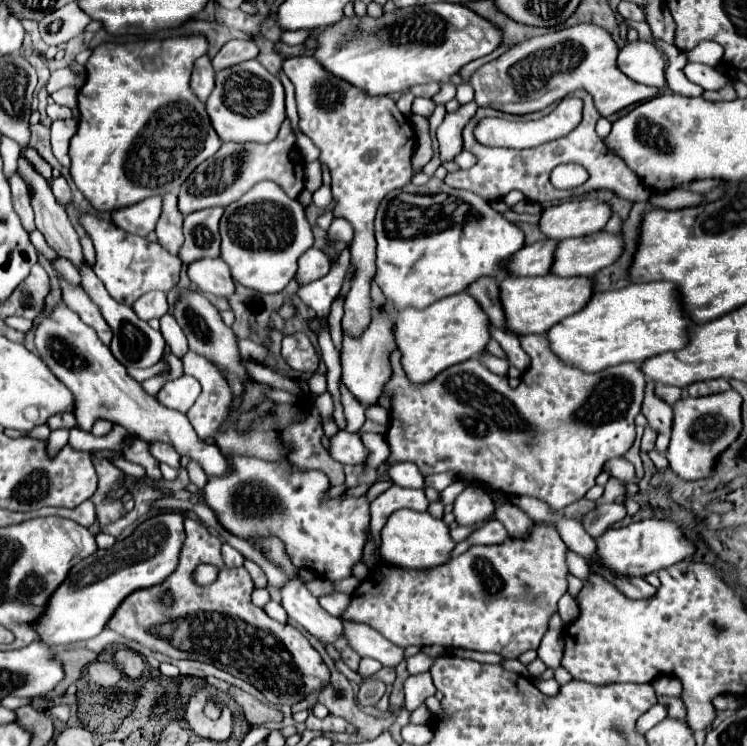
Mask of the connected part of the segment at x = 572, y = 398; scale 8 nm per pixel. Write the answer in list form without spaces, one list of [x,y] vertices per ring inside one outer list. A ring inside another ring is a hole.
[[[547,334],[523,335],[519,340],[531,361],[517,388],[509,386],[507,376],[493,374],[481,366],[479,358],[449,366],[425,384],[413,384],[403,372],[401,352],[395,350],[391,356],[393,380],[385,388],[393,394],[391,426],[387,432],[391,456],[387,464],[379,466],[379,474],[387,476],[387,466],[401,460],[415,462],[423,476],[455,470],[459,476],[473,476],[477,484],[489,486],[489,490],[545,500],[553,510],[581,500],[587,490],[595,486],[595,478],[603,472],[605,462],[627,454],[633,446],[635,416],[641,412],[645,396],[645,376],[641,366],[633,362],[589,374],[577,366],[563,364],[563,360],[551,352]]]

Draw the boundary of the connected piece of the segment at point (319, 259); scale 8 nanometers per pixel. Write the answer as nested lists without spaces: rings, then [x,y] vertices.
[[[309,248],[301,258],[299,258],[299,270],[295,274],[295,280],[299,286],[305,286],[313,280],[319,280],[321,276],[329,274],[331,270],[331,260],[329,256],[319,250],[319,248]]]

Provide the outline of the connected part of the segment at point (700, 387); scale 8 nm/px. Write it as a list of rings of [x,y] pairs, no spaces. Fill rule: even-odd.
[[[705,380],[705,382],[695,382],[691,384],[691,388],[687,388],[687,392],[691,396],[709,396],[709,394],[717,394],[717,392],[725,392],[729,390],[729,382],[727,380]]]

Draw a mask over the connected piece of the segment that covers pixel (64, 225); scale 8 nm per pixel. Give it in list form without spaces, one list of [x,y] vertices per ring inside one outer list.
[[[23,156],[19,158],[19,170],[17,170],[17,172],[21,174],[21,178],[23,178],[27,184],[33,184],[35,198],[33,198],[31,204],[33,204],[33,210],[35,210],[37,230],[45,236],[47,244],[49,244],[59,256],[69,258],[69,260],[73,262],[73,266],[75,266],[77,270],[81,270],[81,266],[87,264],[87,260],[85,260],[85,256],[83,256],[83,250],[81,250],[81,244],[79,244],[79,236],[77,236],[77,232],[73,230],[73,226],[71,226],[71,222],[69,222],[69,218],[67,218],[63,206],[57,204],[57,200],[55,200],[55,196],[53,196],[53,192],[51,192],[51,188],[49,188],[49,184],[47,184],[47,180],[45,180],[41,174],[37,174],[35,168],[33,168]]]

